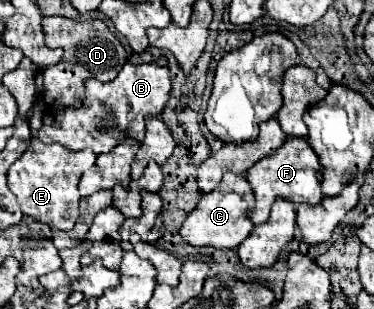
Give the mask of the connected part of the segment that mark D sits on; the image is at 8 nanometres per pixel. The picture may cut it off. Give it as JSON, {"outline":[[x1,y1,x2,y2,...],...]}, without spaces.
{"outline":[[44,17,42,19,44,39,48,47,62,47,64,57,58,65,44,69,44,87,42,101,54,107,80,107,84,97,84,81,98,79,110,81,114,79,122,65,128,61,128,55,116,35,106,27,100,19,66,19,66,17]]}

